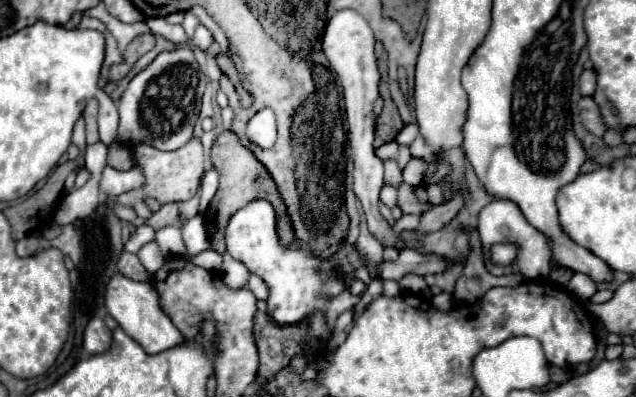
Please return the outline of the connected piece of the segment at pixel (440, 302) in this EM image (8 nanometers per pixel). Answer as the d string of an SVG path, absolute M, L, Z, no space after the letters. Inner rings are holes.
M439 293L439 295L435 295L433 299L431 299L431 303L437 307L437 309L441 309L441 311L447 311L447 309L451 309L451 305L453 305L453 297L451 297L451 293Z

